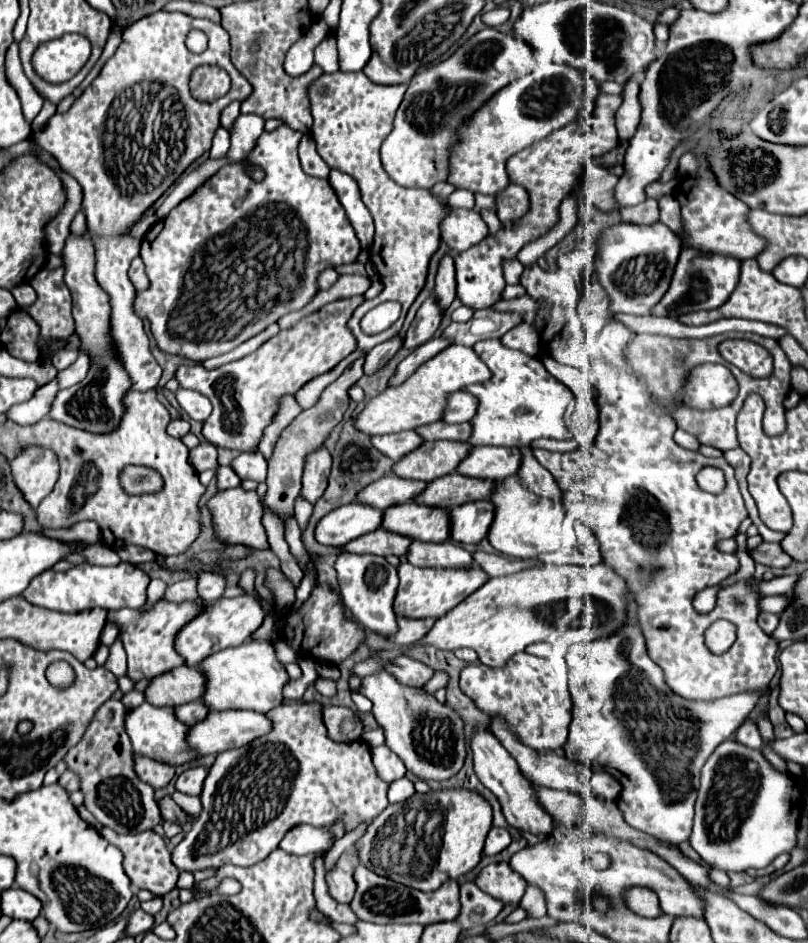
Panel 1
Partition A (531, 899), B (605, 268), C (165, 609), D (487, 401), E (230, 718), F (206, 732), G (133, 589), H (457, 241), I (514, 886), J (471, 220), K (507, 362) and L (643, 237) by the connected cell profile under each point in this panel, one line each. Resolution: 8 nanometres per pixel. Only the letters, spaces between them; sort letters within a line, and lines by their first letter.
A
B L
C
D K
E F
G
H J
I

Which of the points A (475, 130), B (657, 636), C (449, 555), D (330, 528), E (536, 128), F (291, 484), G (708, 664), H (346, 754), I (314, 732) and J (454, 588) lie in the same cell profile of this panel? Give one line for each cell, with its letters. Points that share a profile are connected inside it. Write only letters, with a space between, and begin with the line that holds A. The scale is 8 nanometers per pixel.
A E
B G
C
D
F
H I
J

